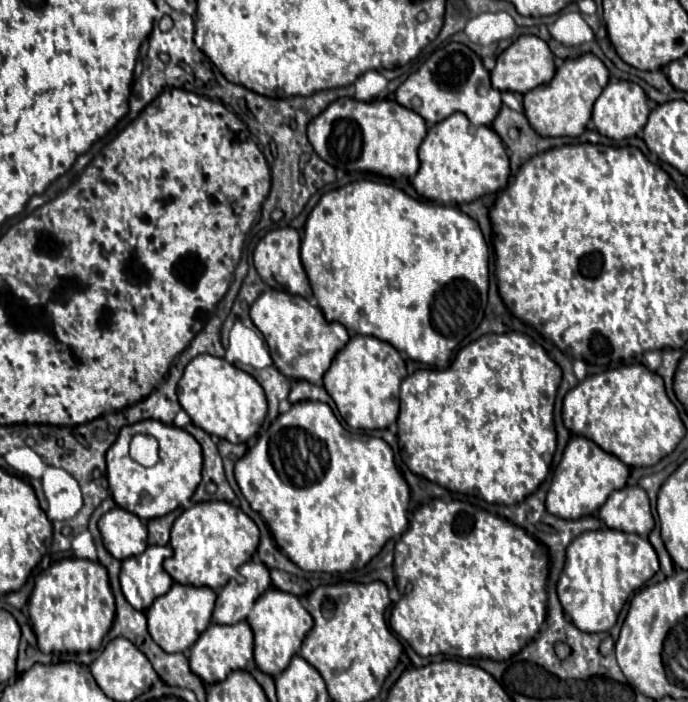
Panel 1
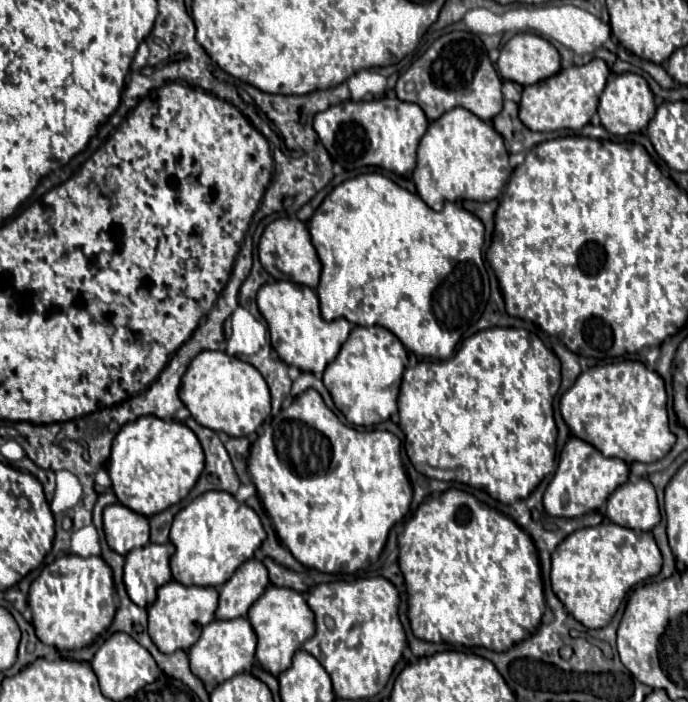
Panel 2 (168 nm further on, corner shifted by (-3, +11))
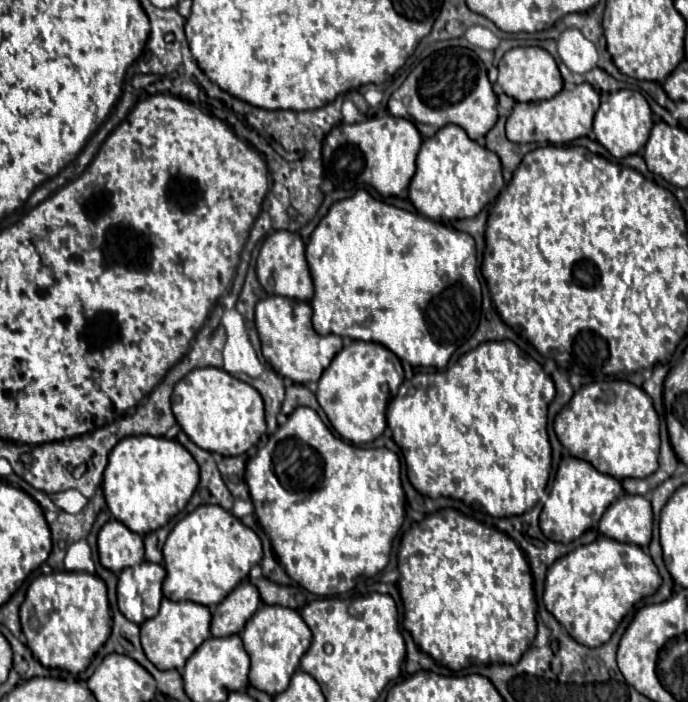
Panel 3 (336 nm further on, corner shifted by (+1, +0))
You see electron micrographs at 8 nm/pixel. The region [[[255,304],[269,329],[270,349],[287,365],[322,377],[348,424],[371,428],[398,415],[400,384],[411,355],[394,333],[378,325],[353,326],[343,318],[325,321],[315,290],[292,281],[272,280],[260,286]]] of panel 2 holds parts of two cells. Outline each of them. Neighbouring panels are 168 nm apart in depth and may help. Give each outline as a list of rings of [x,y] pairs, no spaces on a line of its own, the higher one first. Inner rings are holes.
[[[272,280],[260,286],[255,296],[256,311],[269,329],[270,349],[287,365],[294,365],[301,372],[322,377],[331,361],[338,356],[353,325],[347,319],[325,321],[320,312],[320,302],[315,290],[292,281]]]
[[[378,325],[353,326],[348,339],[342,344],[338,356],[326,366],[322,376],[323,384],[332,396],[334,405],[346,417],[348,424],[360,428],[371,428],[388,419],[394,419],[398,415],[397,400],[400,384],[404,370],[411,365],[408,357],[411,358],[410,352],[390,330]]]

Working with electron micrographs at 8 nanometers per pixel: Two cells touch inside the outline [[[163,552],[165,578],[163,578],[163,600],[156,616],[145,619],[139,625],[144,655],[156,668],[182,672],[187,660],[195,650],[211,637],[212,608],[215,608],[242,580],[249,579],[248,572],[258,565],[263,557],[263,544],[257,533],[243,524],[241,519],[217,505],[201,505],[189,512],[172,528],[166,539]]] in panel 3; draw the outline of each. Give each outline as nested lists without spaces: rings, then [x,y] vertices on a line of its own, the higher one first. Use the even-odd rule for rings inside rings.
[[[201,505],[189,512],[172,528],[166,539],[163,552],[165,578],[163,598],[173,602],[191,601],[209,608],[215,608],[242,580],[249,579],[248,572],[258,565],[263,557],[263,544],[257,533],[243,524],[241,519],[217,505]]]
[[[163,598],[158,614],[145,619],[145,622],[139,625],[144,655],[156,668],[162,671],[174,669],[182,672],[190,656],[205,640],[211,637],[211,618],[212,608],[202,606],[197,602],[173,602]]]

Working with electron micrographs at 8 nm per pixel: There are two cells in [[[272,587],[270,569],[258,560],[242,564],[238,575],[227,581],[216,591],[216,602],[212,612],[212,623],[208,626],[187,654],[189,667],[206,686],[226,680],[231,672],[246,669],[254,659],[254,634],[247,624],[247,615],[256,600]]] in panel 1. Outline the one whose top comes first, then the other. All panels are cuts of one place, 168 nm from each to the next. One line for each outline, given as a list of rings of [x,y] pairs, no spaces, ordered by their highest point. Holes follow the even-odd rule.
[[[258,560],[242,564],[238,575],[216,591],[212,623],[230,625],[244,622],[256,600],[272,587],[270,569]]]
[[[246,621],[222,625],[211,623],[187,654],[189,667],[206,686],[226,680],[231,672],[246,669],[254,659],[254,634]]]

